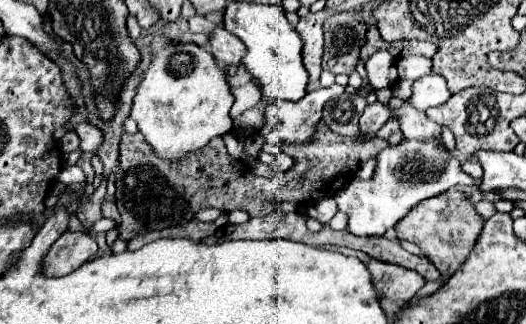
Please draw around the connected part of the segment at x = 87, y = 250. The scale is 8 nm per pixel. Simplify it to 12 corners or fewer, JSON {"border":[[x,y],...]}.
{"border":[[66,231],[42,259],[42,275],[64,277],[98,251],[94,237]]}

